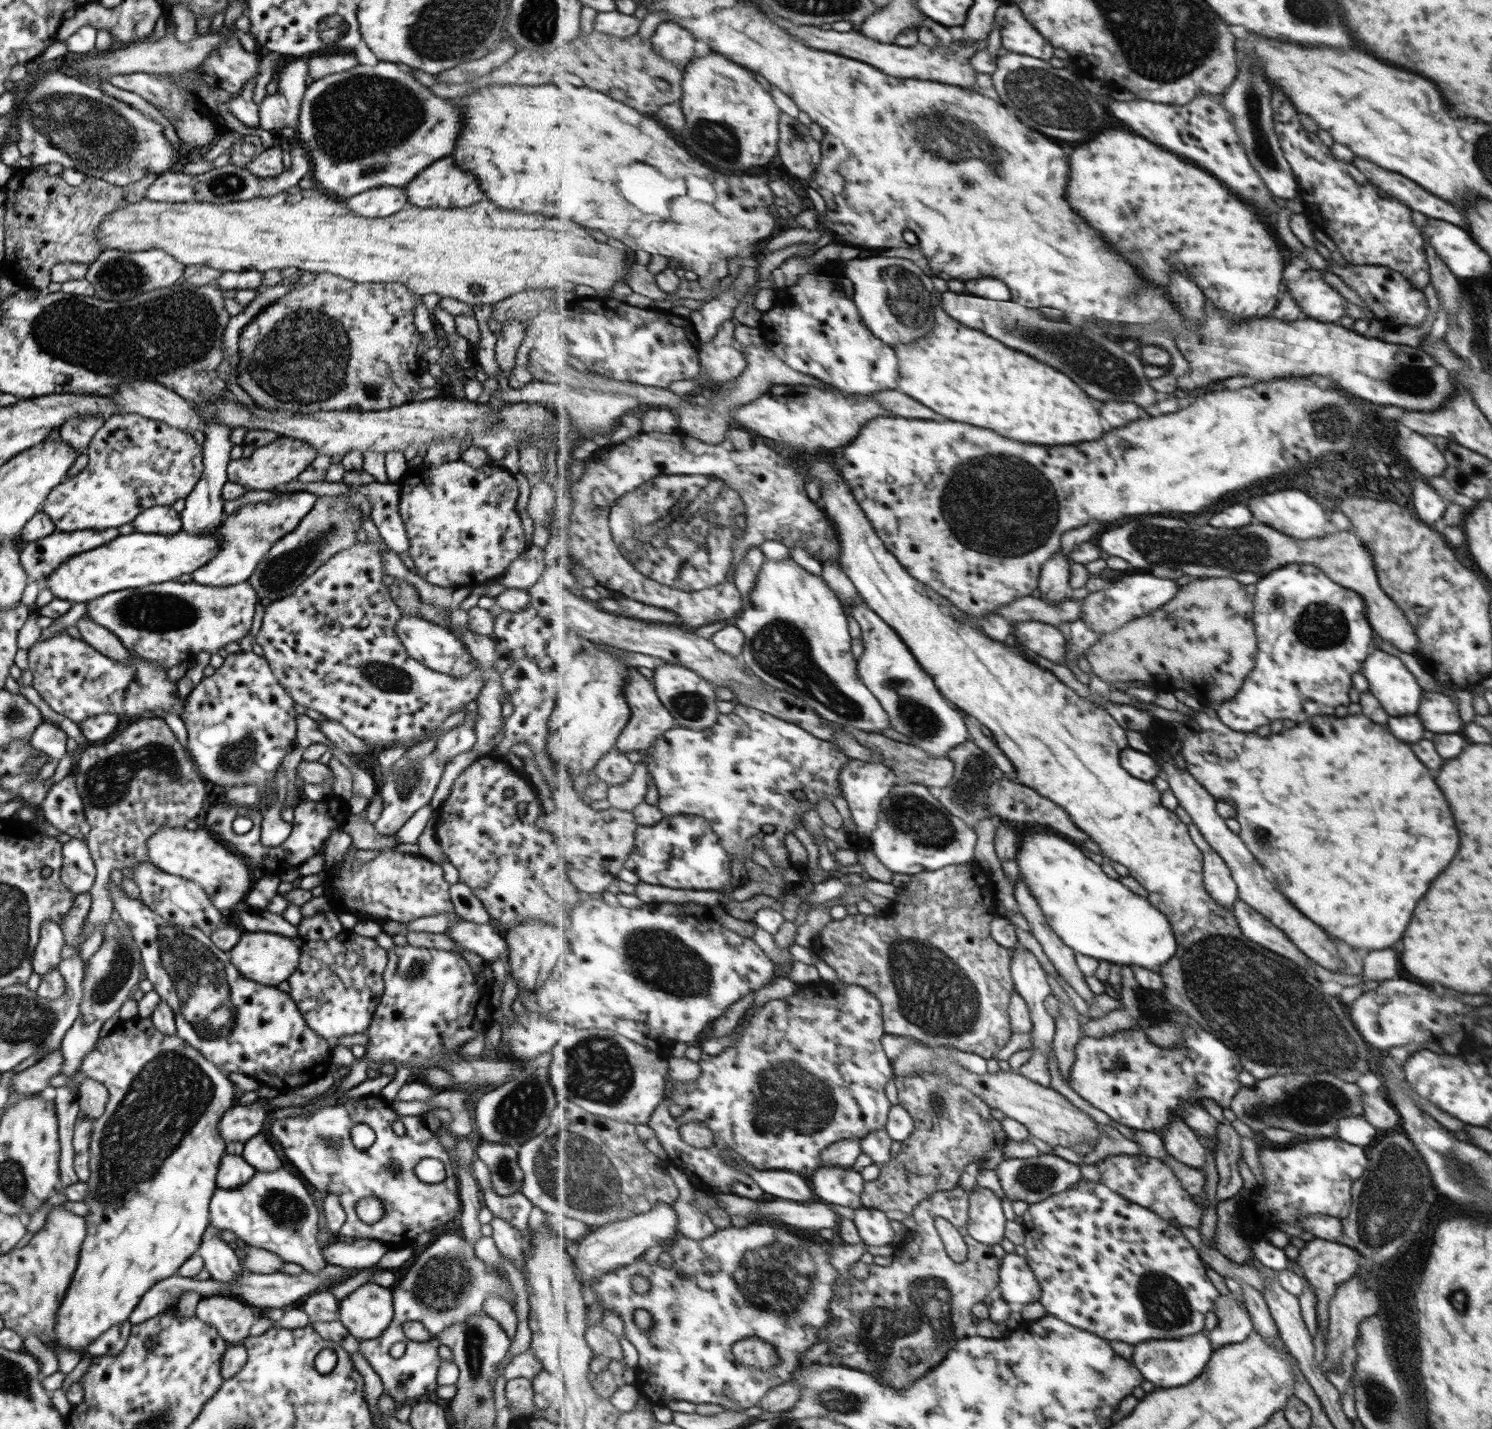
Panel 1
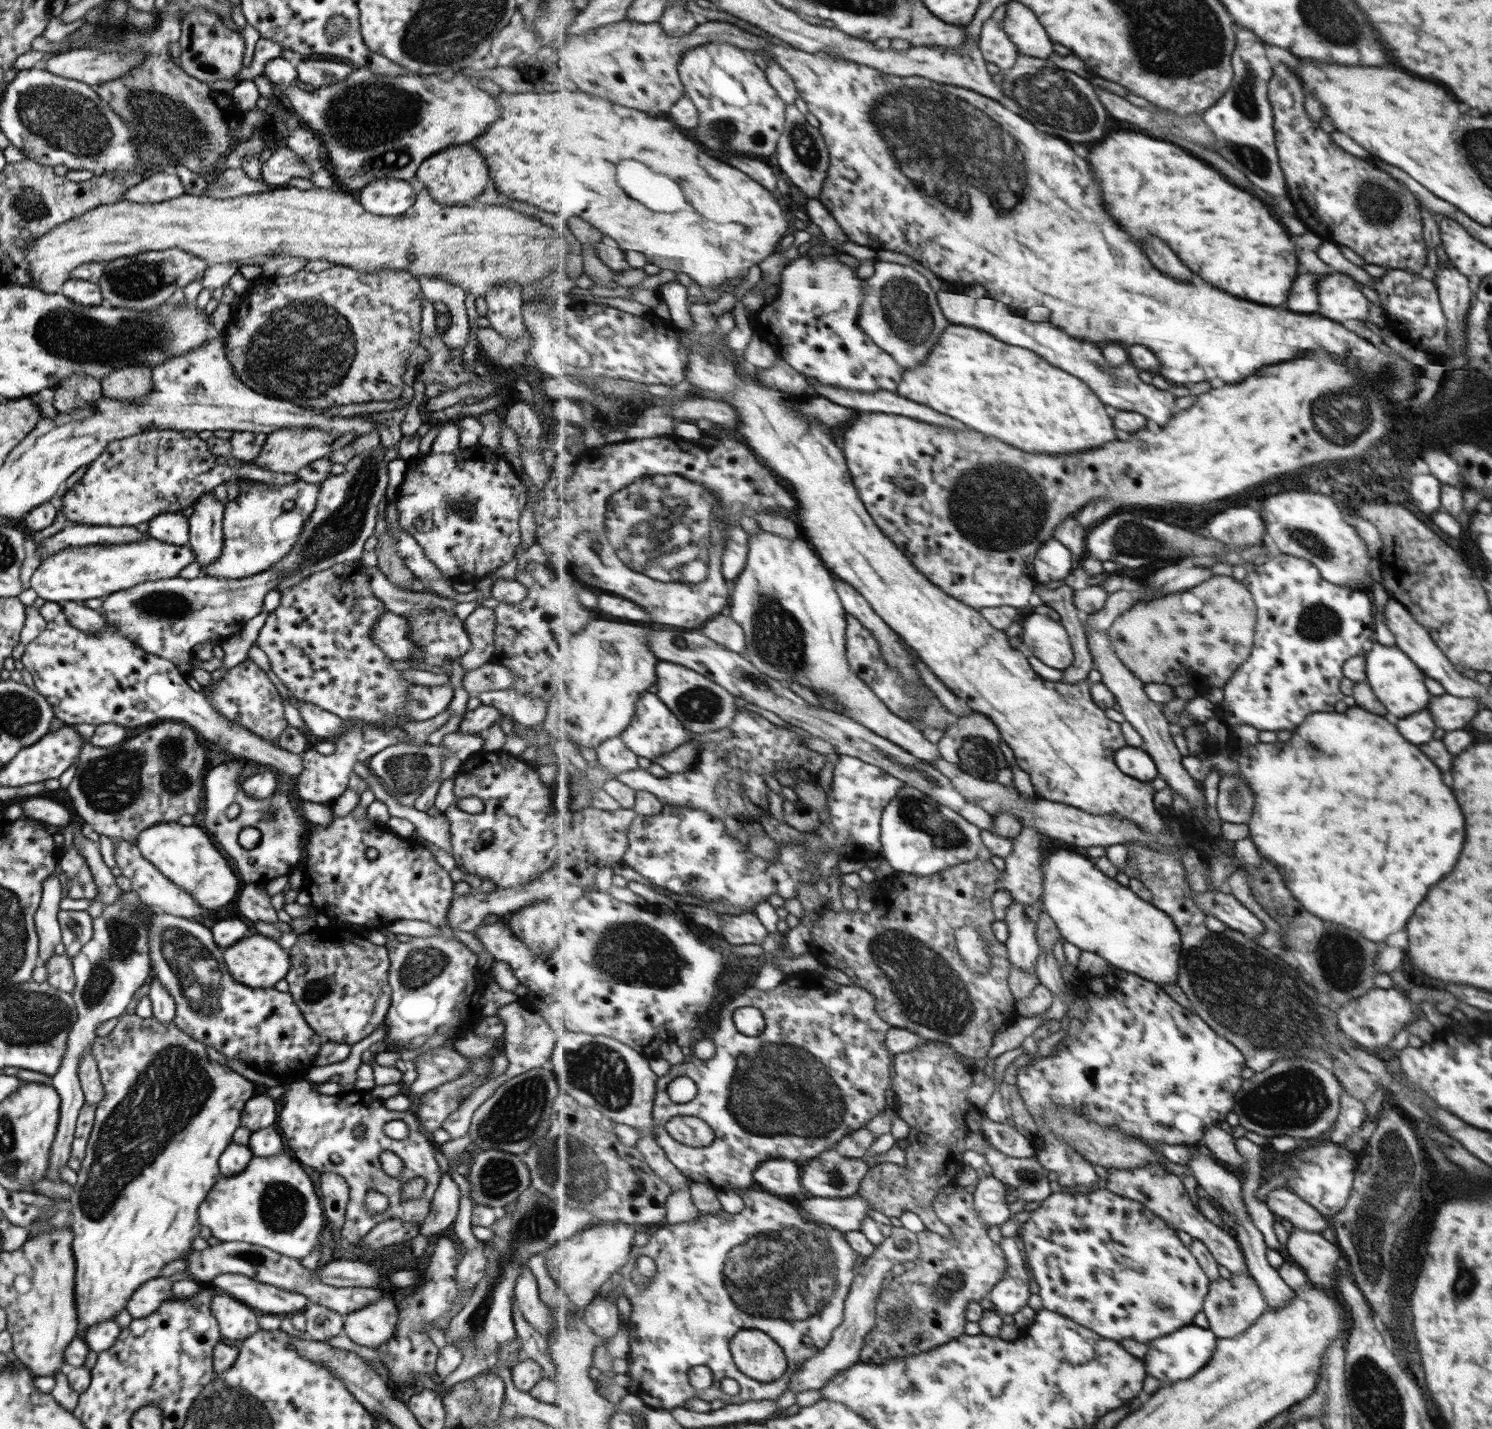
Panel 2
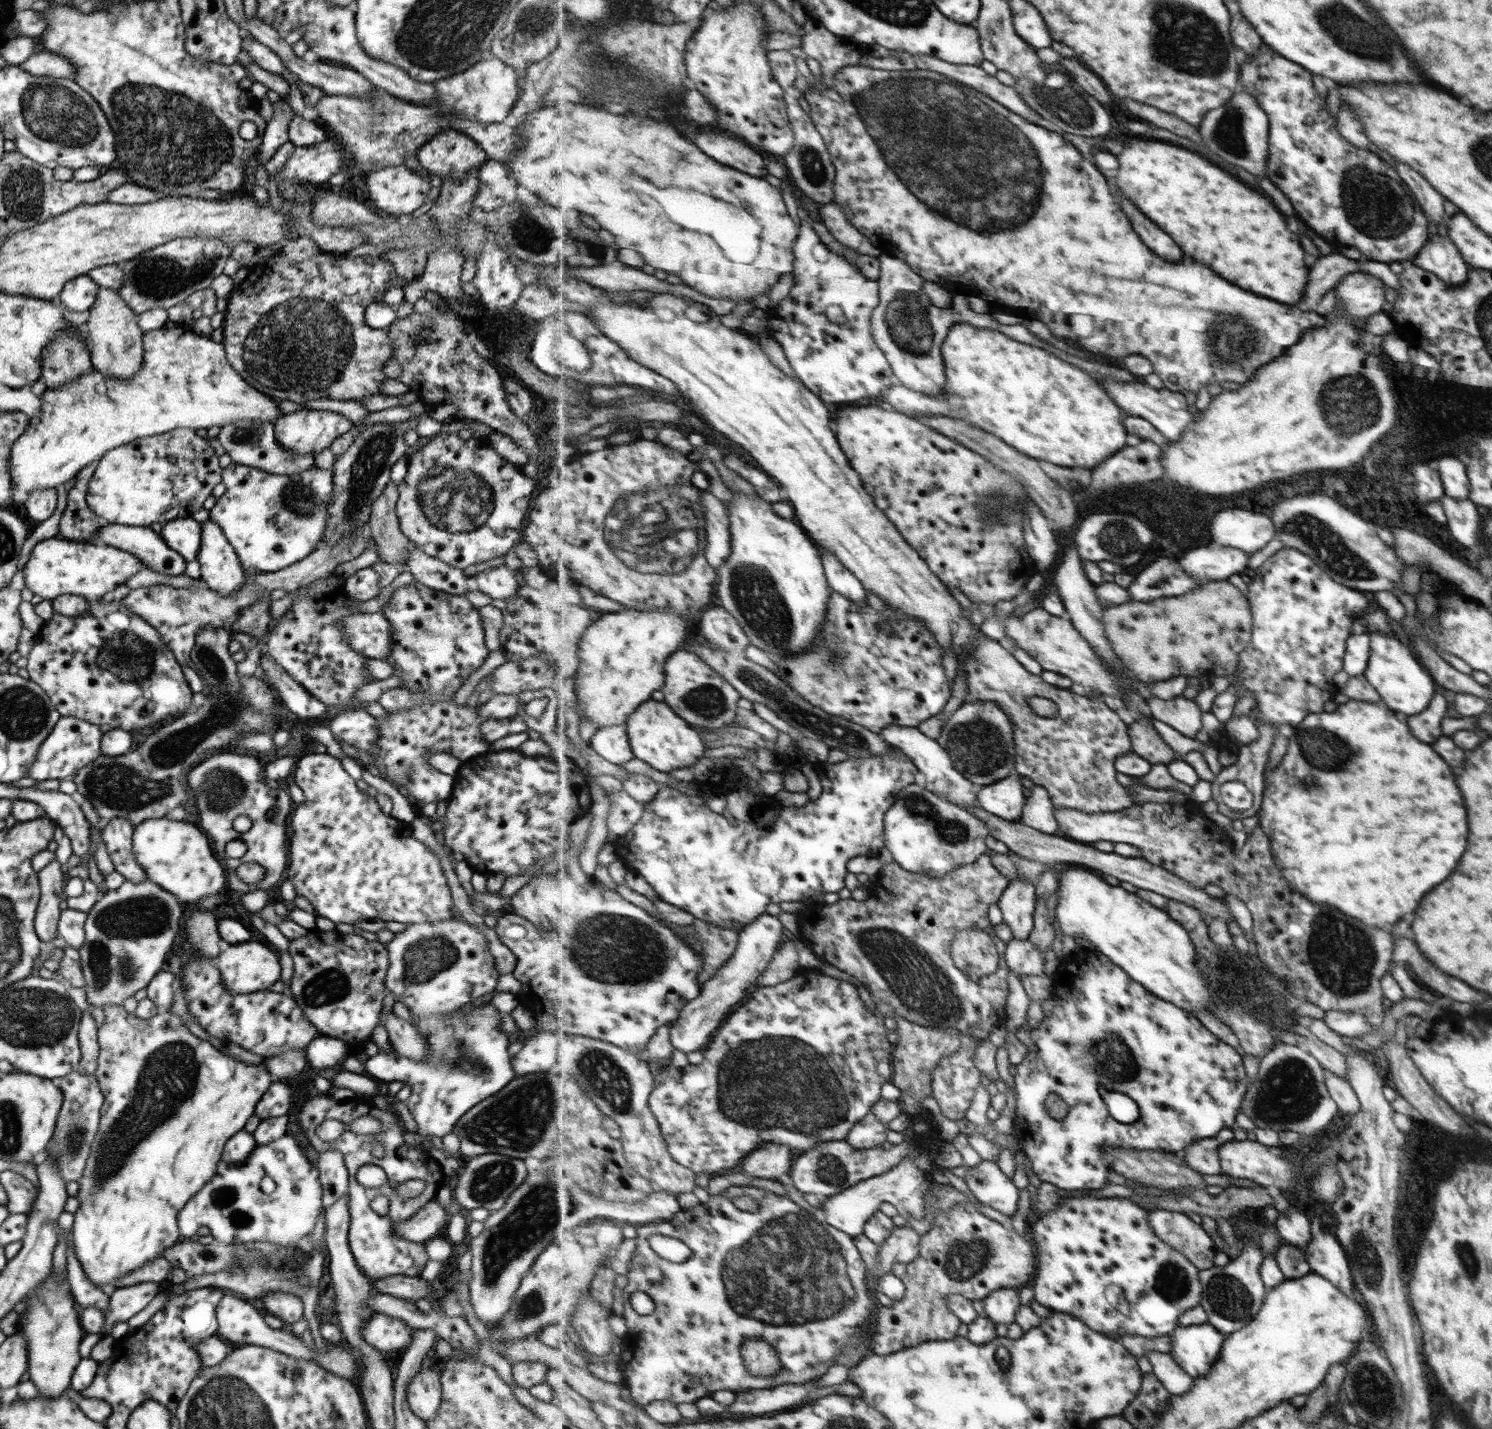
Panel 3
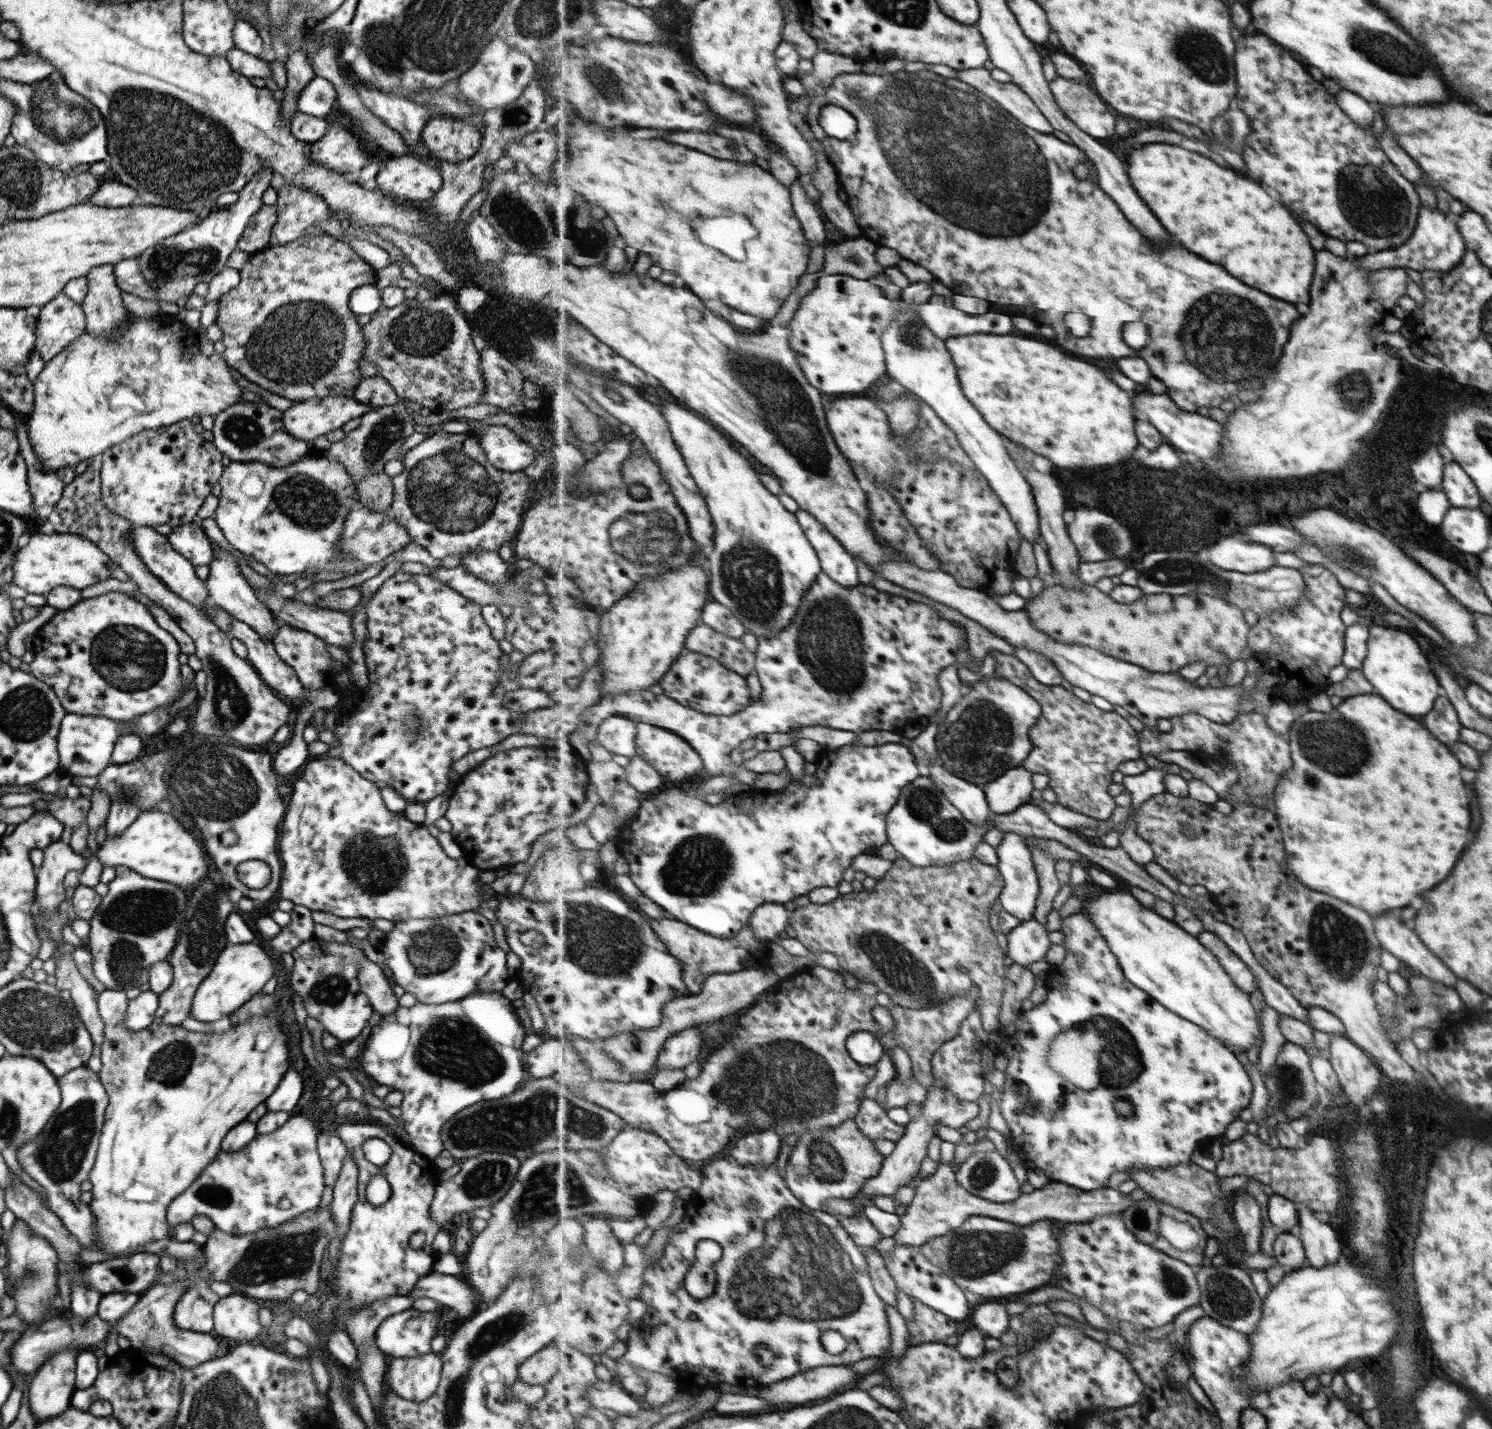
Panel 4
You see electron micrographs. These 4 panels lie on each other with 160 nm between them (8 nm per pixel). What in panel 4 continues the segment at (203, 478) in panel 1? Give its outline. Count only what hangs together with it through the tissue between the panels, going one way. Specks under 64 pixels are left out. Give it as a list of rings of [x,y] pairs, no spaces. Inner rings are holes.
[[[220,548],[218,551],[213,551],[213,558],[208,564],[208,575],[204,581],[207,594],[213,604],[216,604],[219,610],[225,610],[235,620],[245,623],[253,629],[257,636],[261,637],[263,642],[273,644],[273,636],[275,636],[275,618],[269,612],[268,608],[259,601],[254,595],[253,589],[249,583],[243,578],[240,573],[236,558],[227,550]]]

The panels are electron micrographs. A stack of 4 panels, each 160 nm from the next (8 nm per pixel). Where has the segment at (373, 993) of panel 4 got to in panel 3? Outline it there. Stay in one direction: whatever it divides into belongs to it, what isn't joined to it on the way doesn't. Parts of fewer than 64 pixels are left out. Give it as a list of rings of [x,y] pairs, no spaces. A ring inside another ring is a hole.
[[[388,1011],[384,1018],[388,1044],[394,1050],[414,1060],[420,1060],[426,1056],[426,1042],[412,1020],[399,1019],[391,1011]]]

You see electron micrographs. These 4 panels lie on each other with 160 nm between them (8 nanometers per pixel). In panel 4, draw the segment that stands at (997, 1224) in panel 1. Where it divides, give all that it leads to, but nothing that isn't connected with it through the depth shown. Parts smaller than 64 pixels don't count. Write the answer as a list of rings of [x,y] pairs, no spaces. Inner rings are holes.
[[[999,1152],[971,1154],[956,1171],[961,1187],[971,1195],[998,1203],[1012,1203],[1022,1196],[1019,1180]]]

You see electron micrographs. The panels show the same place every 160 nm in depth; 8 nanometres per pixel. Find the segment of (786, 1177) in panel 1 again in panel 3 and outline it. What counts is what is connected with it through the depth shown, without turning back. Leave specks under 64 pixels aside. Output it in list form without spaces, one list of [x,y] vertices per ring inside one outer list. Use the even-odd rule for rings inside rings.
[[[767,1144],[745,1157],[744,1164],[741,1166],[747,1170],[747,1172],[742,1171],[751,1177],[773,1180],[785,1174],[790,1176],[793,1164],[789,1147],[781,1144]]]

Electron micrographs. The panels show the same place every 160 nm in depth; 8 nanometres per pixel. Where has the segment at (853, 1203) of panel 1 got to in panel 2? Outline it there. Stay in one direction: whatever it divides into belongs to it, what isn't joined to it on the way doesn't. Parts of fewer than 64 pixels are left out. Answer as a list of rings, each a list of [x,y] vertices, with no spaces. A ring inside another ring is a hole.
[[[835,1149],[821,1153],[821,1157],[812,1159],[804,1166],[801,1184],[813,1196],[820,1198],[849,1198],[857,1195],[868,1172],[871,1171],[867,1162],[863,1162],[862,1159],[849,1159]]]

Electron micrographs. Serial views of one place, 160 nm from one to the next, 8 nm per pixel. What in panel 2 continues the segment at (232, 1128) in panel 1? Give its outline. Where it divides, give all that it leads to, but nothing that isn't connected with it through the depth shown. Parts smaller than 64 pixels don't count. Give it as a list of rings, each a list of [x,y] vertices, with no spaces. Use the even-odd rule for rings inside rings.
[[[255,1094],[243,1105],[242,1110],[239,1127],[249,1129],[251,1133],[276,1123],[275,1102],[267,1095]]]

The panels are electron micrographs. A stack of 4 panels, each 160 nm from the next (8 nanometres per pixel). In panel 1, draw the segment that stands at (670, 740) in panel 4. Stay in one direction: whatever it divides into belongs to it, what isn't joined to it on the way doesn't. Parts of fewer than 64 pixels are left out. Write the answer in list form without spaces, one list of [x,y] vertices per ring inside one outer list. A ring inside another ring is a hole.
[[[633,672],[633,676],[629,676],[629,686],[624,690],[625,696],[628,697],[629,707],[633,710],[632,720],[628,726],[624,728],[617,741],[616,748],[621,752],[643,752],[652,747],[656,740],[664,734],[665,731],[671,731],[677,727],[676,718],[665,708],[664,702],[660,700],[657,694],[656,686],[653,682],[649,682],[641,672]]]

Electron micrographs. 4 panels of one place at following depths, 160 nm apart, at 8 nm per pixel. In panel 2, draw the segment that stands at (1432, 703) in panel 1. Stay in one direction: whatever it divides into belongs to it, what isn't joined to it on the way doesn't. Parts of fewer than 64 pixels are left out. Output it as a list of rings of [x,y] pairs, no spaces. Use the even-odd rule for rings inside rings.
[[[1433,696],[1433,704],[1427,708],[1437,728],[1441,730],[1457,730],[1463,728],[1471,718],[1475,708],[1473,700],[1455,698],[1455,696]]]

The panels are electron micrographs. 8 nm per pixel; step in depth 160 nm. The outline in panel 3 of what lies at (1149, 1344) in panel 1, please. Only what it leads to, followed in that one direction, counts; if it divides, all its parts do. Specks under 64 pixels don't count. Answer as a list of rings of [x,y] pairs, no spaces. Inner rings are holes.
[[[1213,1325],[1177,1327],[1172,1335],[1170,1355],[1193,1378],[1207,1376],[1220,1354],[1226,1336]]]

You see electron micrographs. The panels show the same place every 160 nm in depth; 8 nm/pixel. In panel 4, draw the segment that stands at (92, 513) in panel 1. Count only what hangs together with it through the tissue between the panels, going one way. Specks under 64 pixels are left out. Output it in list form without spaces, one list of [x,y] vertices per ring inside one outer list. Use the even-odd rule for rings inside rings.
[[[185,418],[169,426],[145,430],[135,434],[100,454],[100,499],[113,514],[124,518],[133,527],[152,527],[167,524],[170,527],[191,523],[196,518],[203,499],[218,482],[224,466],[221,452],[212,442],[205,442],[199,429]]]

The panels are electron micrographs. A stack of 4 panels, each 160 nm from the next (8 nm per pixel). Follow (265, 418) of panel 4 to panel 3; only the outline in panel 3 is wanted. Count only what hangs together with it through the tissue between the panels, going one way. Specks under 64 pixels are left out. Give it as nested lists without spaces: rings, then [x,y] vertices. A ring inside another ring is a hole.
[[[234,420],[219,429],[216,439],[224,448],[225,454],[230,456],[230,460],[235,464],[251,466],[274,475],[293,476],[314,466],[311,454],[283,450],[277,444],[272,423],[264,420],[257,420],[257,423],[253,420]]]

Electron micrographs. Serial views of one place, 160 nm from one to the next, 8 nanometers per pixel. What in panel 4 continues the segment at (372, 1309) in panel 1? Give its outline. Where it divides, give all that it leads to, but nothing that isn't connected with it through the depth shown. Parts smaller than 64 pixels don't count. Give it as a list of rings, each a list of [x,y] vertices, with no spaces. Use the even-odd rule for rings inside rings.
[[[413,1308],[384,1318],[374,1332],[374,1345],[385,1354],[393,1357],[421,1356],[430,1352],[430,1340],[436,1334],[439,1311],[421,1314]]]

